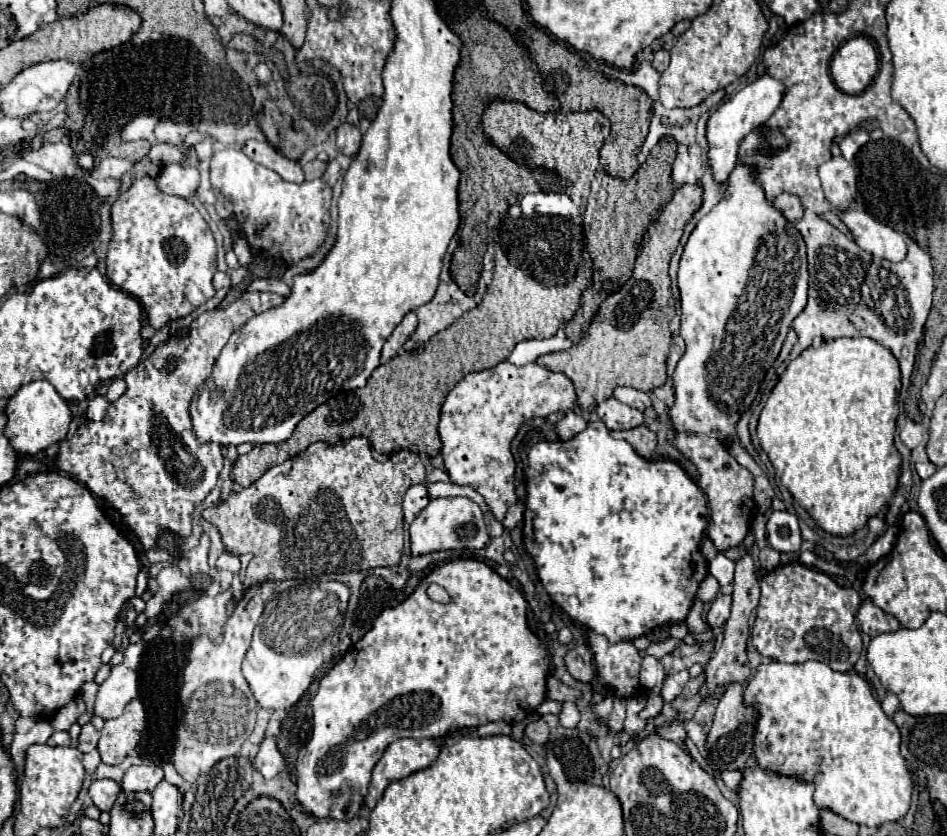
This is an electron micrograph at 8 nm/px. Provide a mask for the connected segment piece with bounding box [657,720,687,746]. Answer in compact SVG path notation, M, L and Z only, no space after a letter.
M671 720L669 724L663 724L663 726L659 726L657 728L657 734L659 736L663 736L663 738L673 738L673 740L677 740L681 746L685 746L685 728L677 722L677 720Z

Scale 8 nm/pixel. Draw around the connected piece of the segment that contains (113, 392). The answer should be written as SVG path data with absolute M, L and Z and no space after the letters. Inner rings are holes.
M115 378L115 380L107 386L107 390L105 390L105 398L107 398L109 402L115 402L123 392L125 392L125 380L123 380L123 378Z

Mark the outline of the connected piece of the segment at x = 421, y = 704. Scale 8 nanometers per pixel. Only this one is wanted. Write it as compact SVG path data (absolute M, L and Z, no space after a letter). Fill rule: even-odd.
M453 560L447 562L439 568L435 568L431 574L427 574L421 584L417 586L417 590L403 600L399 606L389 608L385 612L381 612L373 624L373 628L359 640L355 642L347 654L343 656L343 660L339 664L335 664L319 682L319 692L313 696L311 700L311 708L313 708L313 734L311 740L299 750L297 756L297 792L295 798L303 808L303 814L313 816L317 820L323 818L333 818L333 820L353 820L363 802L365 796L369 792L369 780L371 780L371 772L377 764L377 760L381 760L385 748L399 740L399 738L437 738L437 736L449 736L457 730L463 728L477 728L483 726L487 722L495 722L495 720L505 720L509 724L513 722L521 722L529 712L533 712L543 700L545 700L545 678L547 678L547 670L549 670L549 654L543 648L543 644L539 642L539 638L529 630L527 626L527 602L521 596L521 592L517 588L513 588L505 578L501 578L495 570L491 570L485 562L481 560ZM435 582L439 586L443 586L449 592L449 602L447 604L437 604L431 602L425 594L427 586Z

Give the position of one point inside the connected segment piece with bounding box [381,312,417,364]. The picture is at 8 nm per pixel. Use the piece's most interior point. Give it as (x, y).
(402, 333)

